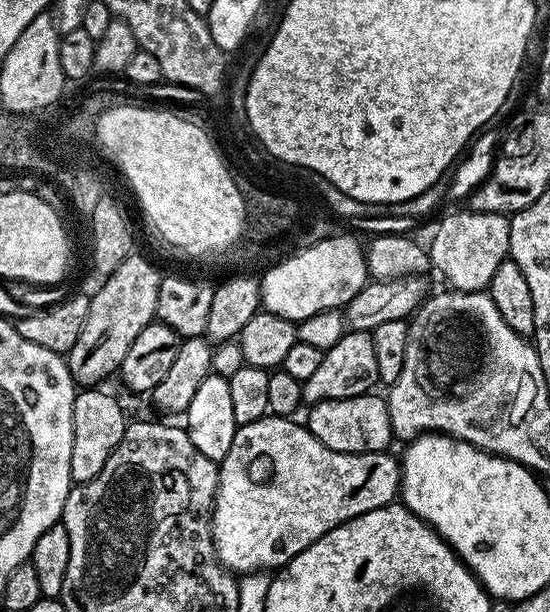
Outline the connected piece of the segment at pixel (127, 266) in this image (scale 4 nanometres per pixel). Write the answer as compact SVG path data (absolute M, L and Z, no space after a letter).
M140 253L129 255L104 280L89 300L87 321L83 321L83 333L79 341L67 352L69 372L74 384L89 389L101 385L108 375L116 376L121 370L123 357L131 349L131 341L139 337L139 329L154 322L157 314L157 286L161 284L162 272L157 272Z

